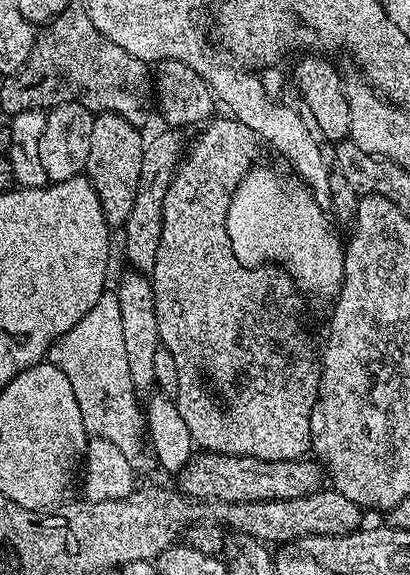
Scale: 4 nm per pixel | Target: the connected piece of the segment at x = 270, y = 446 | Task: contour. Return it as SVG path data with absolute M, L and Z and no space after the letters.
M233 116L225 117L215 117L206 127L211 126L195 140L194 147L191 150L189 147L185 151L182 161L178 163L178 171L174 173L174 179L168 184L168 192L164 196L160 248L156 248L156 260L152 271L158 341L161 349L172 352L172 360L176 360L176 384L178 388L173 395L174 403L178 405L180 420L184 420L184 424L188 428L191 443L199 451L212 454L252 456L265 462L293 462L303 457L311 449L310 417L312 416L312 408L318 399L320 358L316 353L316 346L314 350L314 342L310 339L309 332L306 331L305 300L307 301L307 299L298 283L286 273L281 265L245 266L240 264L240 260L236 260L236 256L232 252L232 244L226 231L228 204L232 204L232 196L236 192L242 177L259 161L257 158L260 139L258 135L252 132L252 128L248 128L248 124L239 122Z

